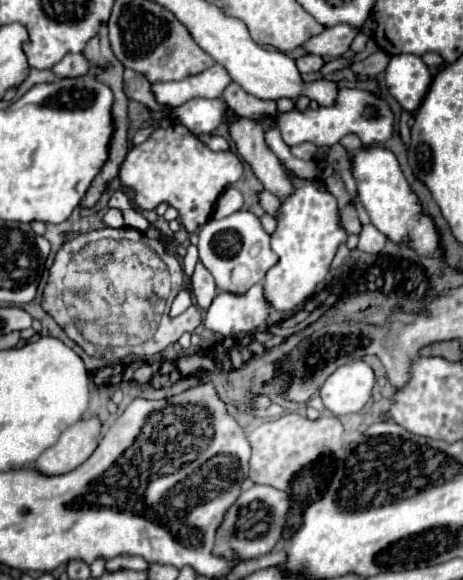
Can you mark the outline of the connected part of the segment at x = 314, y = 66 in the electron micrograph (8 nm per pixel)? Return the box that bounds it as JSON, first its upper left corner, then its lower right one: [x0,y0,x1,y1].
[296,55,324,75]

